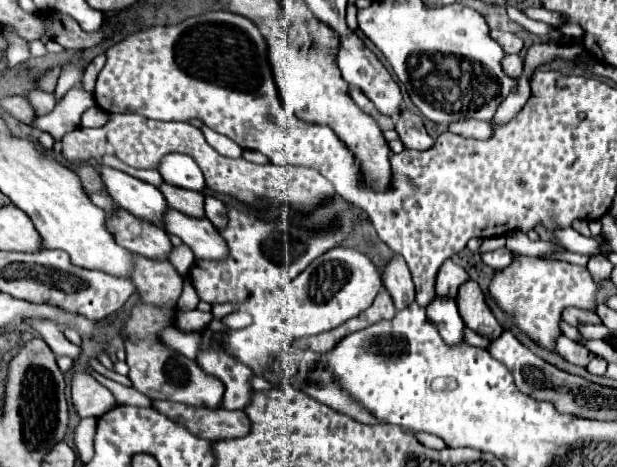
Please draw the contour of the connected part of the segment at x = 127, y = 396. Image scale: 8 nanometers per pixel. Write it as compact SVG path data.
M93 369L91 370L91 374L98 382L106 386L106 388L112 392L118 405L132 405L137 407L152 406L152 401L136 389L108 379Z

